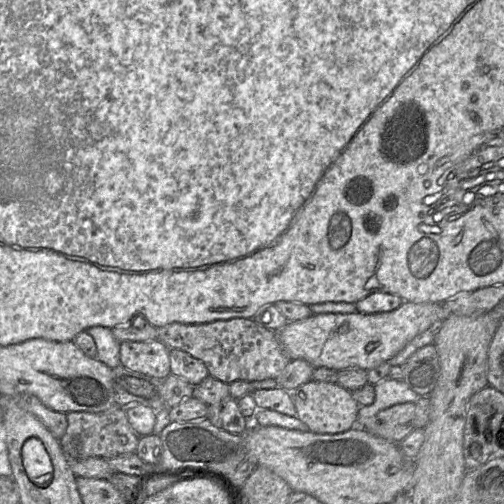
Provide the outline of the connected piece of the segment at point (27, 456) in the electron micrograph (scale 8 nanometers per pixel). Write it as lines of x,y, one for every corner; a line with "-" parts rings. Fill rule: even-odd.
37,438
27,439
21,449
23,467
29,479
38,486
47,486
53,477
51,459

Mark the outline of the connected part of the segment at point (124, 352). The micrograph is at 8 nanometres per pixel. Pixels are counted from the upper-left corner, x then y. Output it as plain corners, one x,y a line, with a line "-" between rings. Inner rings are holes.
160,340
120,343
120,365
159,379
165,379
170,370
169,350

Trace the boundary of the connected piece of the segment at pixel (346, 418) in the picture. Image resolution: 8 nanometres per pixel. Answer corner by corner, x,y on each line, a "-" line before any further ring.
311,379
295,390
288,391
292,393
292,400
297,413
296,417
308,426
310,432
318,434
342,433
356,426
360,405
353,398
351,391
338,383

